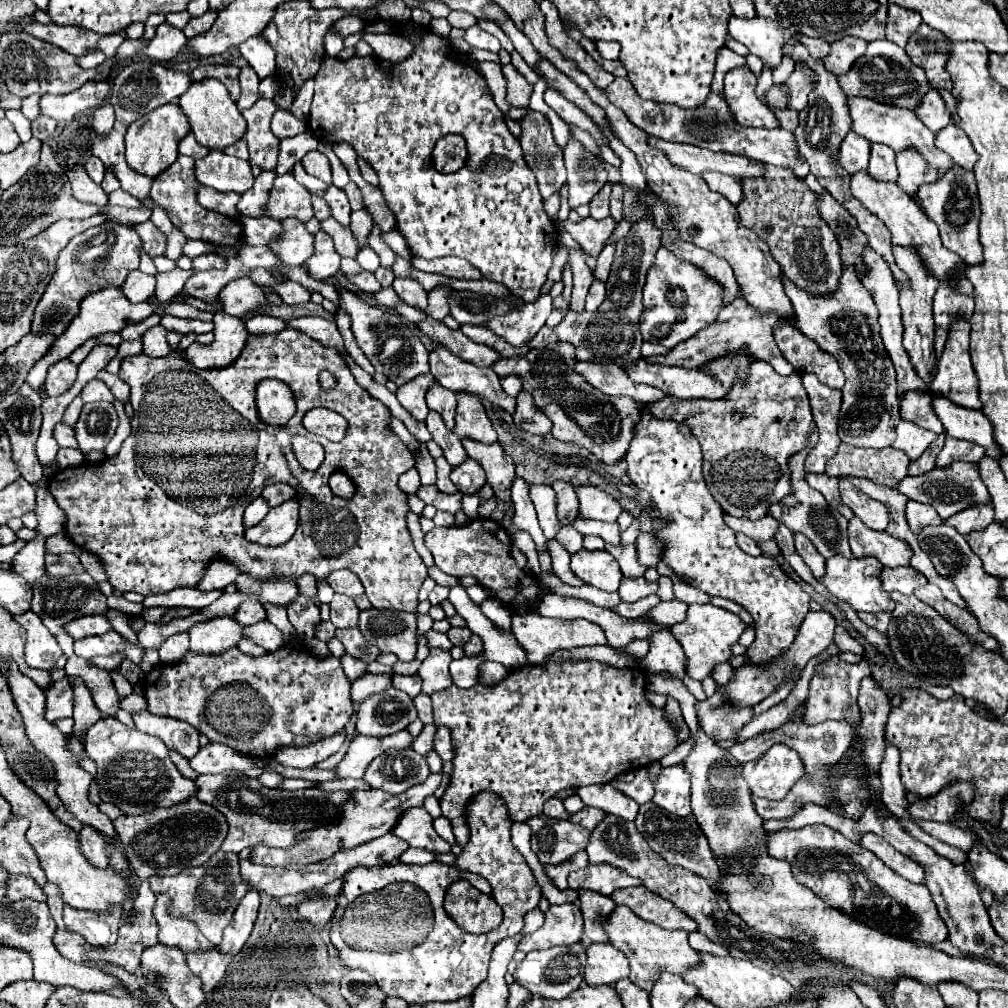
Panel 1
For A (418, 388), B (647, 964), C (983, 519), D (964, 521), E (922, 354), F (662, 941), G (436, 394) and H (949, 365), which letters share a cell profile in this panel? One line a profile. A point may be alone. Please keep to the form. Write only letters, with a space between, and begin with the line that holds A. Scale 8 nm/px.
A
B F
C D
E
G
H

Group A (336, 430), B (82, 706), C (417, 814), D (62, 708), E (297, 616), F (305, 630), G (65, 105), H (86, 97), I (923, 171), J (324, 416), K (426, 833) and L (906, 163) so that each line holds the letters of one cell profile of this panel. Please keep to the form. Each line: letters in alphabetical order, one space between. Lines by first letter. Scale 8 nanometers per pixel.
A J
B
C K
D
E F
G H
I L

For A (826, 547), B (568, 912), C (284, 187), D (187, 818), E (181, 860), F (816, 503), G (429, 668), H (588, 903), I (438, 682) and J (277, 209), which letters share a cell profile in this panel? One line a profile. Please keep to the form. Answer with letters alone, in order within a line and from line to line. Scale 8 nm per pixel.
A F
B
C J
D E
G I
H

